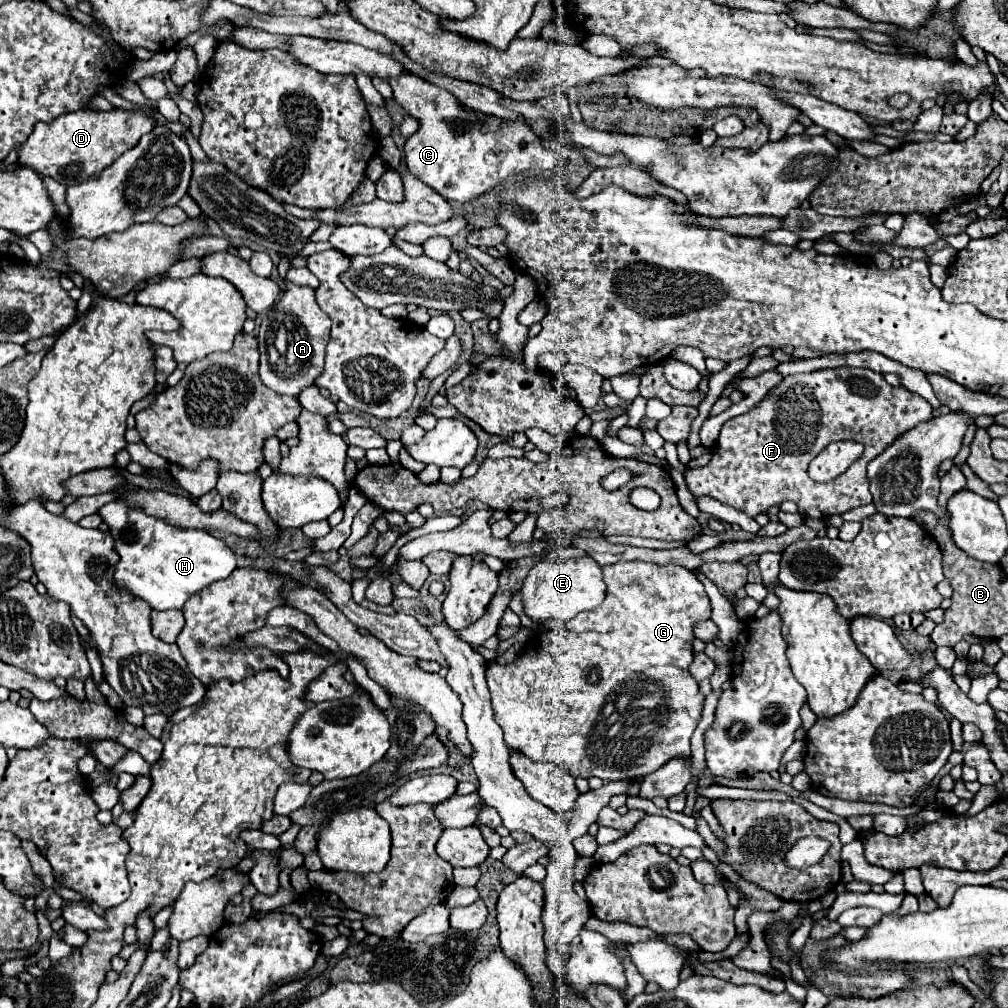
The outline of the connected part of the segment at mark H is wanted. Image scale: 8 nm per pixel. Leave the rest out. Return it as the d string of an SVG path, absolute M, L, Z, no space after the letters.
M120 500L104 504L98 514L108 524L120 556L114 572L116 586L148 602L152 610L182 610L188 598L236 570L236 554L206 530L176 528L160 518L144 516L140 508L130 508Z

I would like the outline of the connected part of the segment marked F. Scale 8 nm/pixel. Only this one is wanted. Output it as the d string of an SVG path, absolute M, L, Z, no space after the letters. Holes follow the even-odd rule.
M826 368L810 374L786 376L782 384L772 388L754 410L736 416L722 426L720 438L716 440L714 448L714 456L718 460L716 464L720 466L704 466L696 470L696 478L700 478L700 482L706 482L712 488L706 490L702 488L704 484L700 484L698 488L694 480L694 470L690 472L690 482L686 476L686 484L690 486L690 492L694 496L710 494L712 498L718 498L722 504L728 504L750 518L756 518L758 514L764 514L770 506L780 506L786 500L794 502L804 518L828 518L832 514L844 514L852 508L872 502L872 494L868 490L866 462L876 458L876 454L880 454L880 450L884 450L884 446L888 446L888 442L898 438L904 430L910 430L910 426L916 426L932 416L934 408L924 398L914 392L908 392L902 386L890 386L882 374L868 368ZM838 440L860 442L864 446L862 458L854 462L842 476L828 484L818 484L810 480L808 464L830 442Z

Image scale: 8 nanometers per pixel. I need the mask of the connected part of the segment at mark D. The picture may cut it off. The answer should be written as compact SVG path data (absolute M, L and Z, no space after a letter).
M138 106L138 110L124 110L124 108L112 108L108 112L102 110L76 110L76 112L66 112L62 116L58 116L52 122L40 122L34 126L32 134L28 136L28 140L20 146L20 158L18 162L22 166L28 166L40 174L52 176L56 182L70 186L70 184L80 184L82 180L102 172L108 164L112 164L118 156L122 156L126 150L134 148L138 144L138 140L148 134L150 130L154 130L154 126L158 124L156 118L152 114L158 114L156 106Z

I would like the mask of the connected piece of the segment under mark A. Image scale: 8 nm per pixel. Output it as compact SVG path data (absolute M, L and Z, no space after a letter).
M288 282L286 292L280 296L280 302L268 310L268 314L262 316L258 344L260 344L260 378L262 382L272 390L284 390L284 394L298 398L302 390L308 386L314 386L314 380L324 372L324 358L326 358L326 346L330 342L330 318L320 310L320 306L314 300L312 288L302 288L292 282Z

